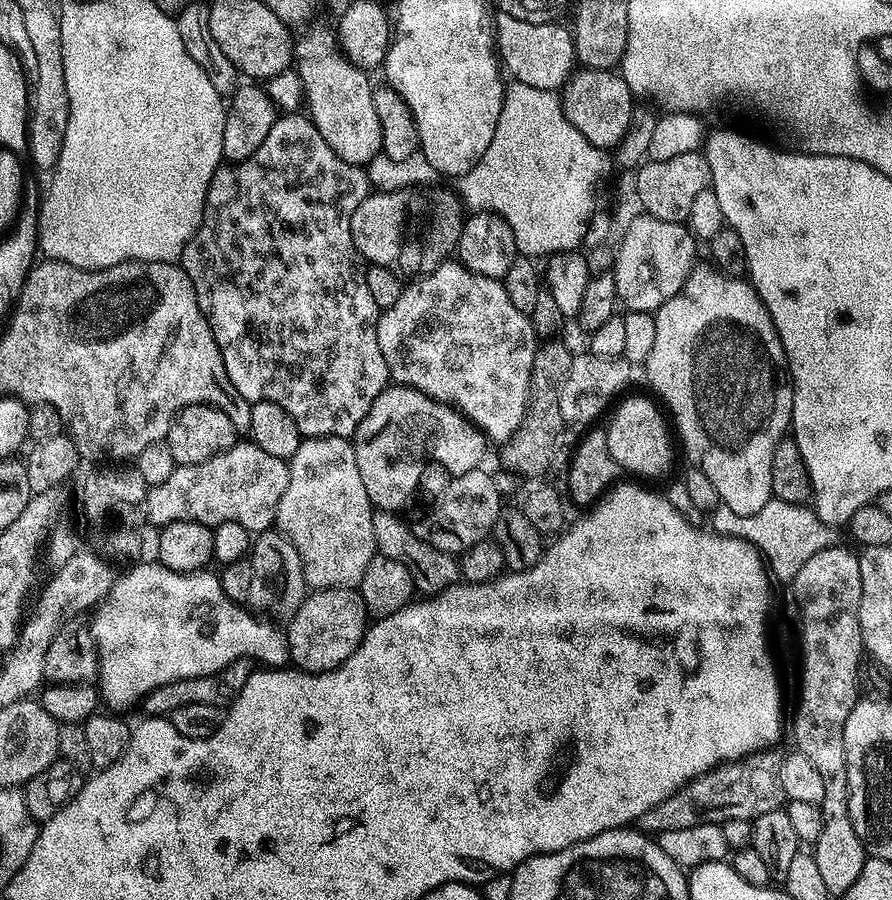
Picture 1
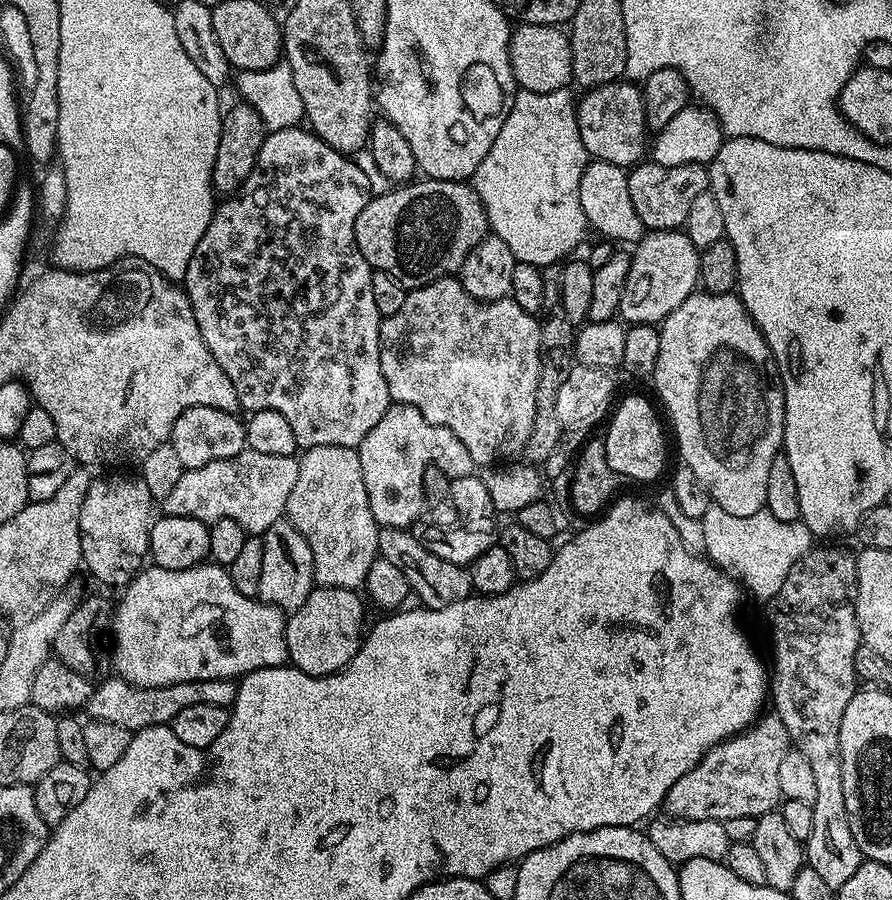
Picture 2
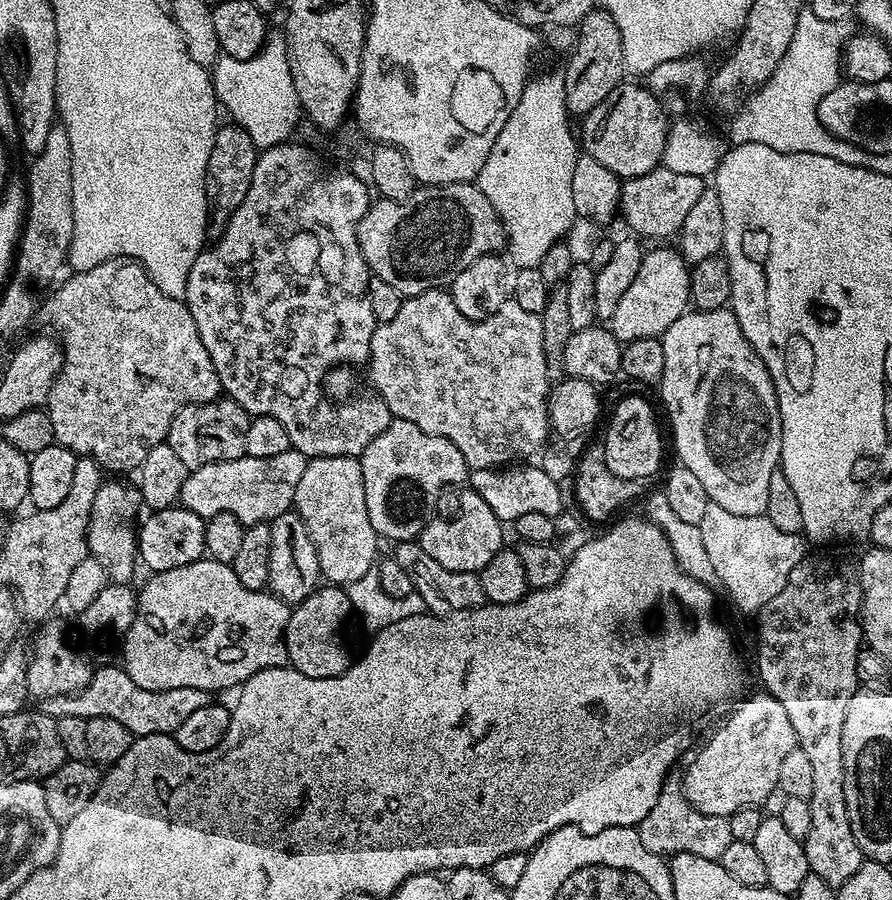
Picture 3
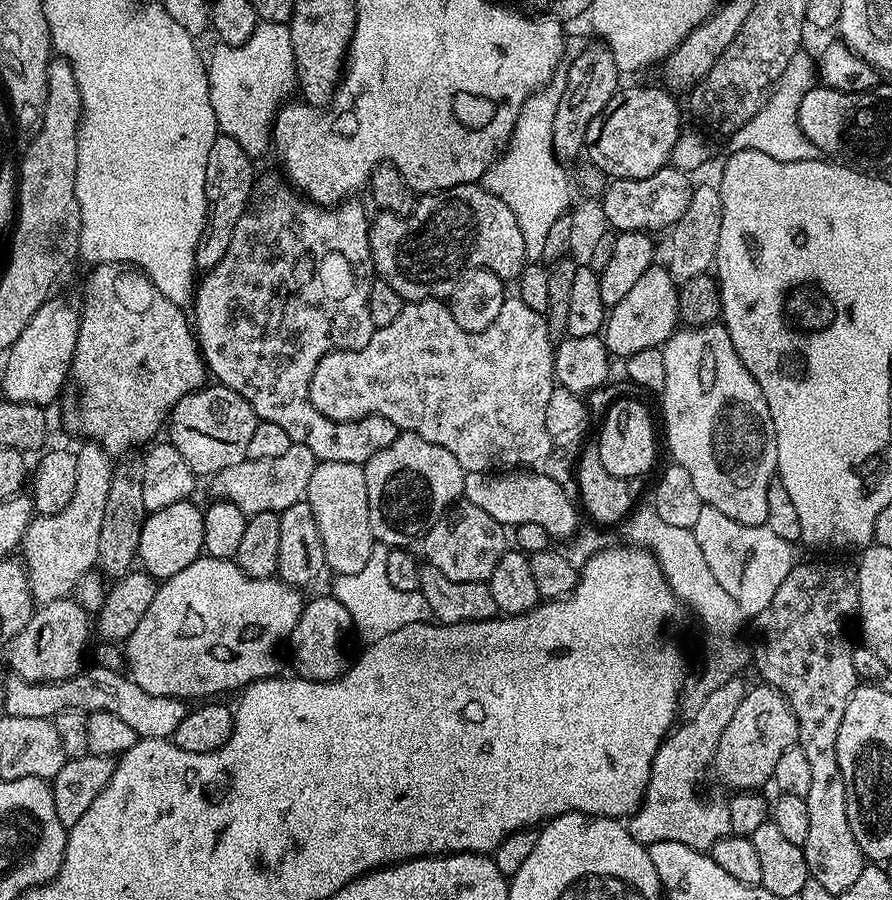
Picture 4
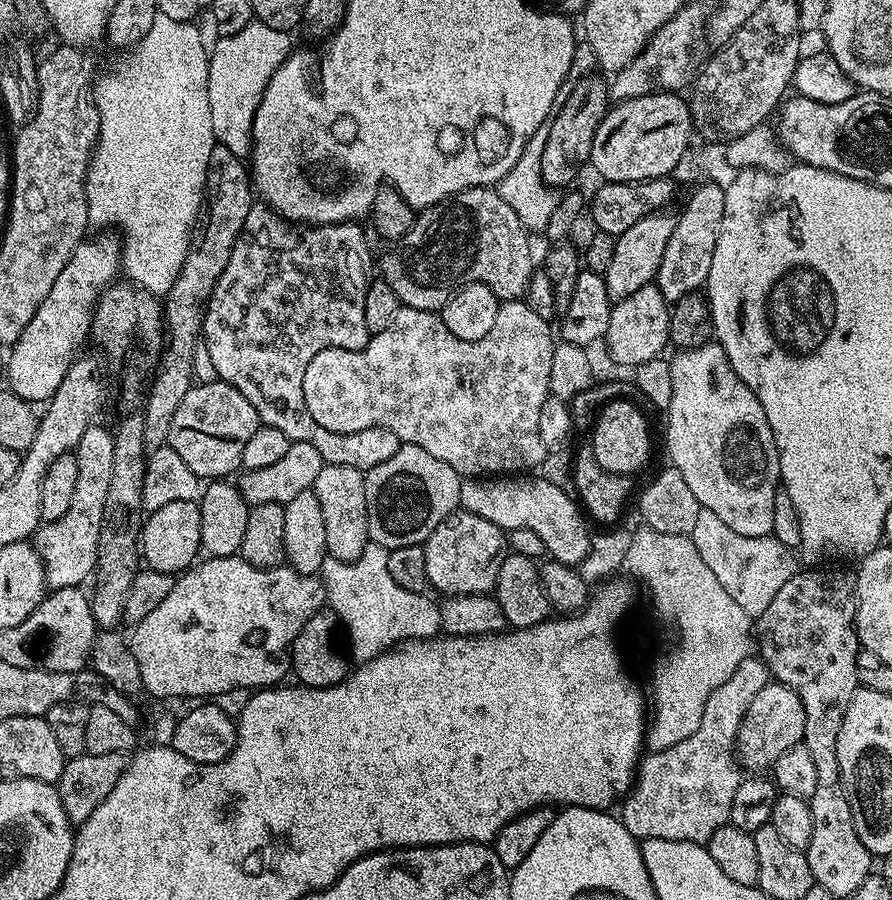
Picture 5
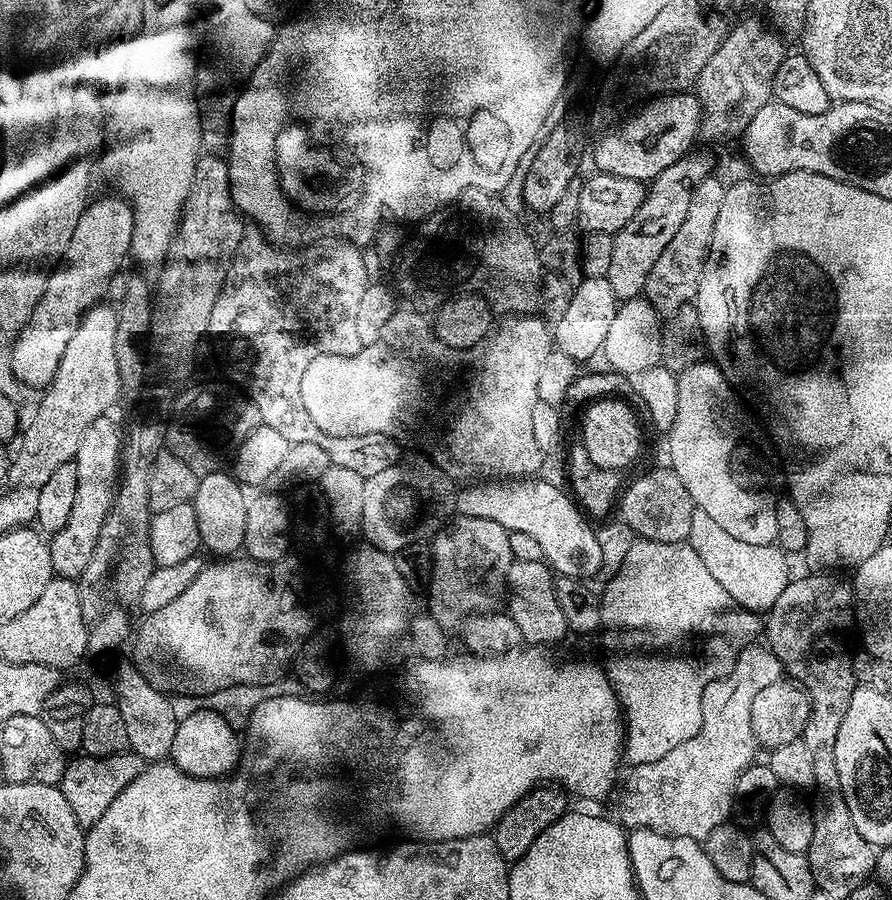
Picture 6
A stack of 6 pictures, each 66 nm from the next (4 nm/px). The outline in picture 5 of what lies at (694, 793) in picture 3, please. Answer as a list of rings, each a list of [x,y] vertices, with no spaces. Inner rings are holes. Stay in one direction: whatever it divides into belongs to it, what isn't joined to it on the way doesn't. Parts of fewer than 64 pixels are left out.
[[[769,682],[754,694],[754,702],[748,704],[744,721],[736,735],[736,755],[748,770],[768,770],[790,746],[801,743],[806,730],[806,710],[802,710],[802,698],[784,684]]]

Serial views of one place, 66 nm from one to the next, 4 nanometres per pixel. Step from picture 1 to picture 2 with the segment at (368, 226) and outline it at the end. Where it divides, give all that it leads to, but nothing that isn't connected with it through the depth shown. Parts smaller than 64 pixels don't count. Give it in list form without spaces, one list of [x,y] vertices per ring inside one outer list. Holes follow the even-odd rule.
[[[431,178],[373,195],[354,226],[356,245],[368,265],[390,274],[408,290],[459,273],[470,250],[489,232],[488,215],[471,183]]]

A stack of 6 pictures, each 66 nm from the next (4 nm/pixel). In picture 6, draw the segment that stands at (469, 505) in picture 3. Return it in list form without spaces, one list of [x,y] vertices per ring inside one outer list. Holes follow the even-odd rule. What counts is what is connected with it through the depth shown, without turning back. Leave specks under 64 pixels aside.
[[[457,515],[455,519],[452,521],[449,519],[430,542],[432,580],[428,583],[426,595],[430,598],[430,606],[434,609],[434,618],[445,630],[455,629],[467,616],[473,616],[475,612],[497,611],[506,596],[508,571],[513,562],[509,533],[498,522],[493,522],[490,518],[470,518],[461,515]]]

